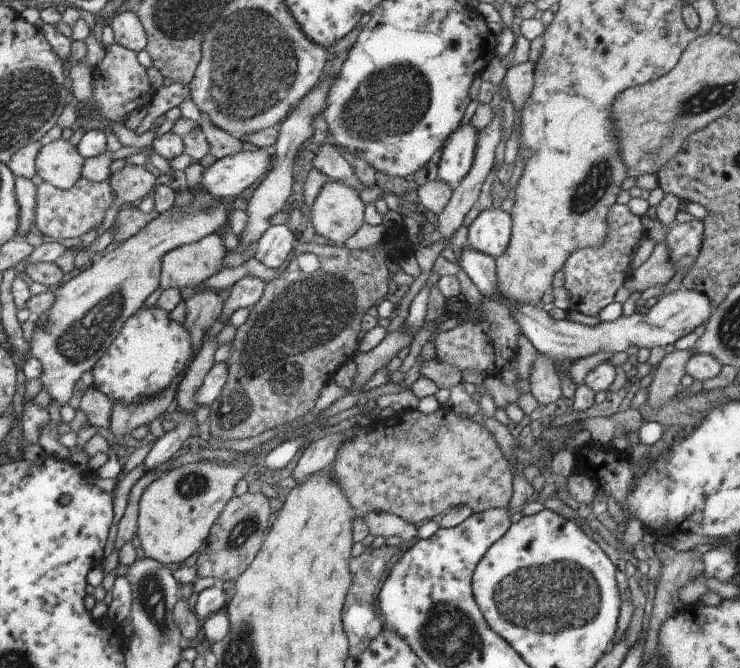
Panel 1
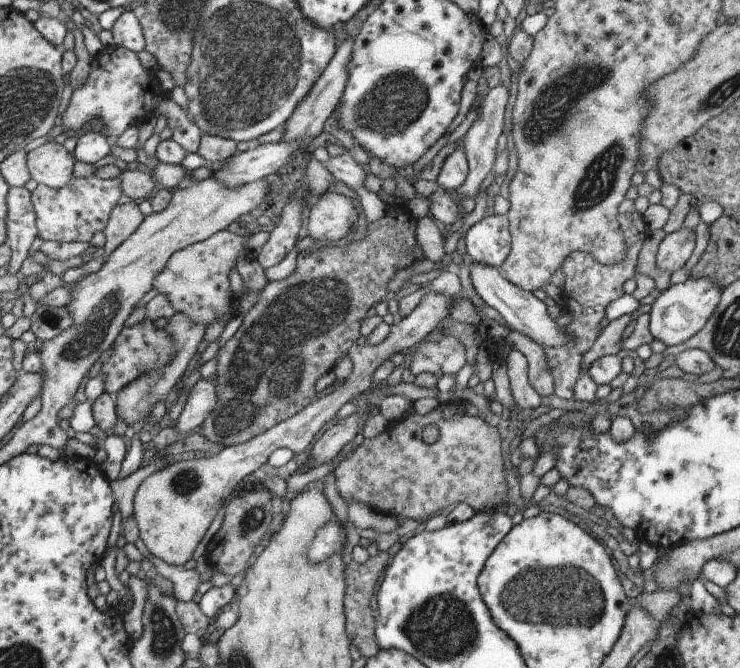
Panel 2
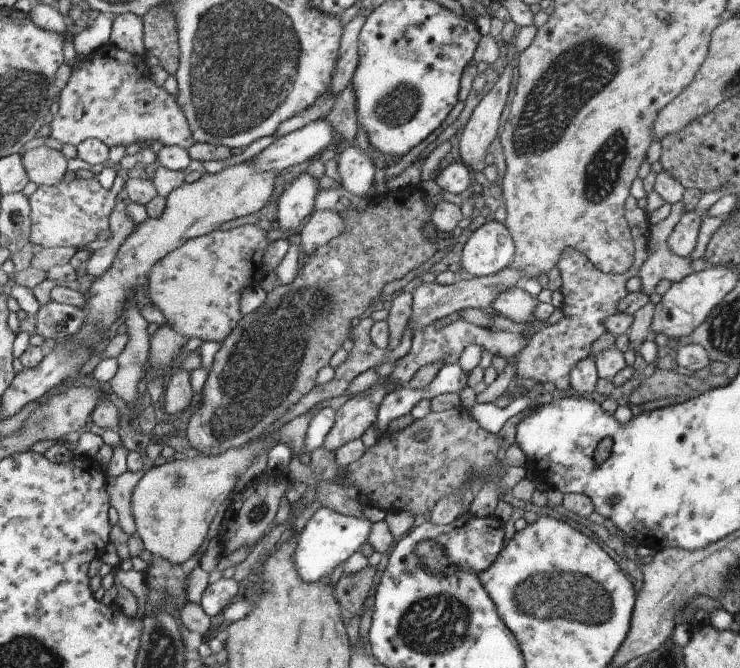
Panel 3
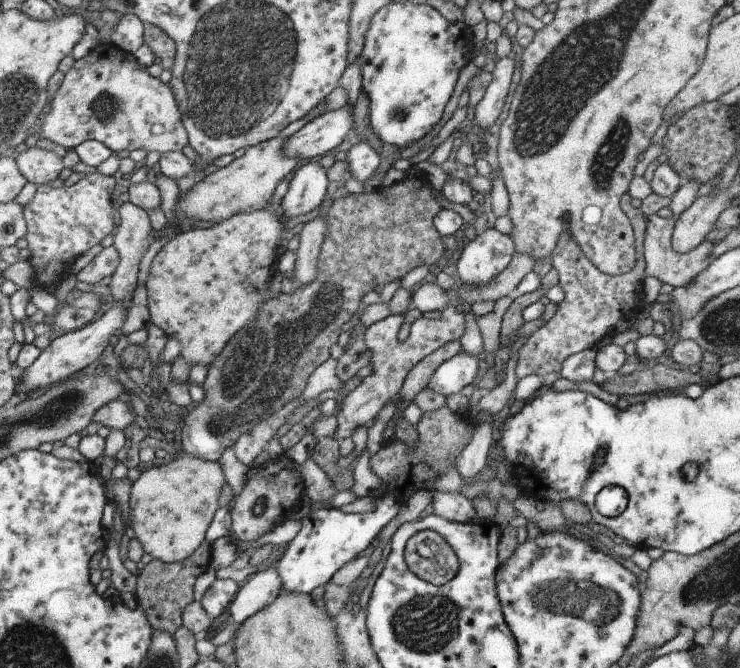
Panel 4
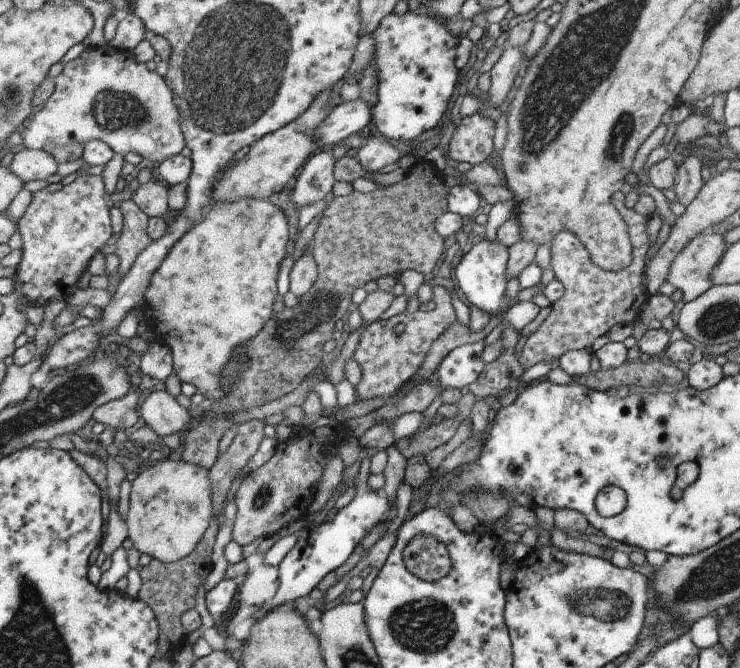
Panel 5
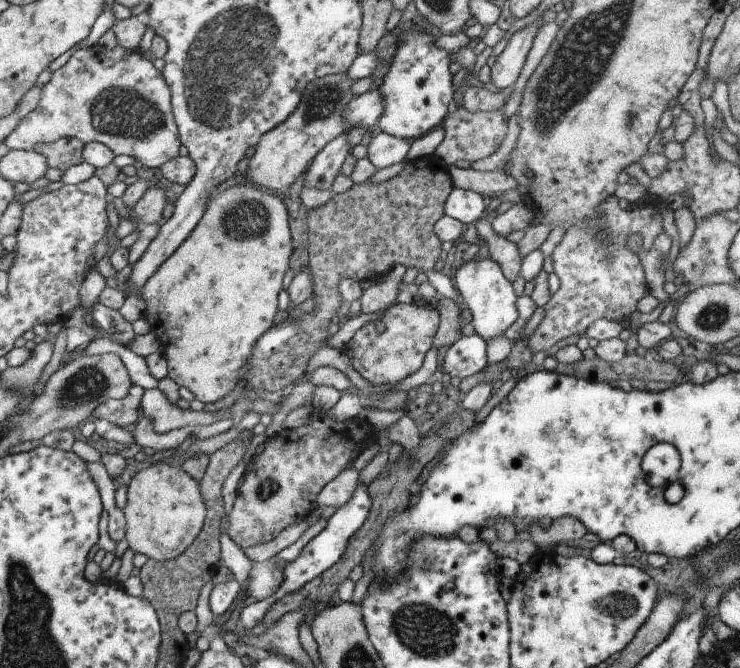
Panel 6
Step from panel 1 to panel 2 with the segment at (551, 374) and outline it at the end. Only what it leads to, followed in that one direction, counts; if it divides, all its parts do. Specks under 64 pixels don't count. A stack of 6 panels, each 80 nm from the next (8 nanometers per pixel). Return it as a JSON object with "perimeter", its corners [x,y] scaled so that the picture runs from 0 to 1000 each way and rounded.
{"perimeter":[[[688,497],[680,512],[693,522],[699,522],[712,543],[711,567],[718,581],[731,594],[749,588],[749,572],[735,527],[727,515],[709,501]]]}

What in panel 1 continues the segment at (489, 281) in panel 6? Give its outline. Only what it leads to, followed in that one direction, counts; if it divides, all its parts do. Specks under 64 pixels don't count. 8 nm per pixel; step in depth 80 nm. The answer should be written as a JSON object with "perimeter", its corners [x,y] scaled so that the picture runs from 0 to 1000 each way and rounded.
{"perimeter":[[[668,310],[650,316],[632,338],[630,365],[666,386],[682,374],[689,355],[689,320]]]}

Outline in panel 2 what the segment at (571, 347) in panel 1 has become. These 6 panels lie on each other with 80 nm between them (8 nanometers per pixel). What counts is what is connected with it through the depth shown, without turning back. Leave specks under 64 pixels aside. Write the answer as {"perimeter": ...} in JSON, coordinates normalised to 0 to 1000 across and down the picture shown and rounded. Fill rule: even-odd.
{"perimeter":[[[635,391],[634,416],[638,430],[654,455],[669,461],[678,479],[682,479],[691,491],[716,506],[730,519],[759,519],[773,506],[769,499],[762,499],[761,490],[755,490],[746,476],[742,476],[734,452],[719,439],[691,427],[685,418],[677,413],[674,401]],[[928,418],[893,436],[878,457],[876,494],[882,509],[896,512],[908,527],[932,503],[936,503],[957,481],[972,452],[974,433],[964,418]]]}

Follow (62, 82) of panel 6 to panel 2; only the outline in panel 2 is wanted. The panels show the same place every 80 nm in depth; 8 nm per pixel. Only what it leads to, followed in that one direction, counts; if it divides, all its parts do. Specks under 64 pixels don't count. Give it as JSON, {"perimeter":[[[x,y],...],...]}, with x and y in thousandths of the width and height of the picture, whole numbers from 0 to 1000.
{"perimeter":[[[155,66],[139,69],[131,84],[122,87],[122,109],[118,121],[111,132],[99,135],[93,156],[82,172],[82,183],[77,186],[91,193],[91,199],[86,199],[89,205],[103,202],[107,207],[101,195],[107,195],[111,186],[124,177],[134,177],[145,192],[145,201],[139,204],[151,211],[172,190],[185,189],[205,172],[212,178],[219,171],[226,174],[224,190],[234,195],[230,207],[251,229],[265,229],[273,195],[230,147],[220,147],[220,141],[211,115],[188,94],[185,79]]]}

